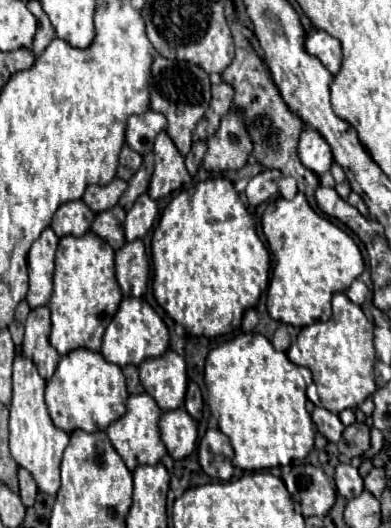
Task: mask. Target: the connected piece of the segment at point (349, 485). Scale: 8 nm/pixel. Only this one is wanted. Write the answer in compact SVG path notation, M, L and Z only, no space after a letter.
M349 464L337 466L335 484L337 484L337 492L347 500L351 500L363 492L363 478L359 476L357 468L353 468Z

